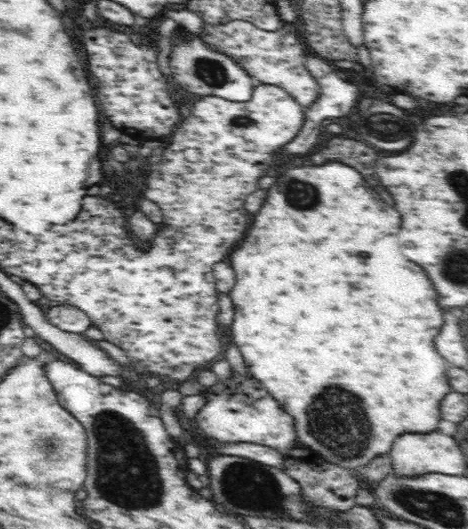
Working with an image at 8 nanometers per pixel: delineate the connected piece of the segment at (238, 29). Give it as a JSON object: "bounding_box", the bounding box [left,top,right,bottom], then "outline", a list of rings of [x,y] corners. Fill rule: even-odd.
{"bounding_box":[190,20,320,108],"outline":[[[233,20],[228,21],[227,23],[224,23],[223,25],[211,25],[211,24],[204,24],[203,25],[203,33],[202,34],[195,34],[190,33],[190,35],[194,35],[196,39],[200,39],[203,43],[206,43],[210,49],[214,49],[214,51],[220,51],[221,53],[224,53],[225,55],[228,55],[231,59],[234,59],[246,72],[247,75],[250,75],[251,77],[254,77],[254,79],[261,84],[269,84],[269,85],[276,85],[277,87],[280,87],[281,89],[284,89],[295,101],[301,105],[303,108],[306,108],[307,105],[311,105],[311,101],[315,101],[315,97],[317,97],[320,94],[320,87],[317,85],[317,81],[315,81],[315,77],[313,77],[309,72],[308,69],[305,67],[304,60],[305,60],[305,49],[303,49],[303,45],[299,42],[299,39],[291,32],[291,29],[289,26],[283,26],[282,28],[279,28],[278,30],[275,30],[274,32],[265,31],[264,29],[259,29],[255,27],[252,23],[249,23],[248,21],[243,20]]]}

